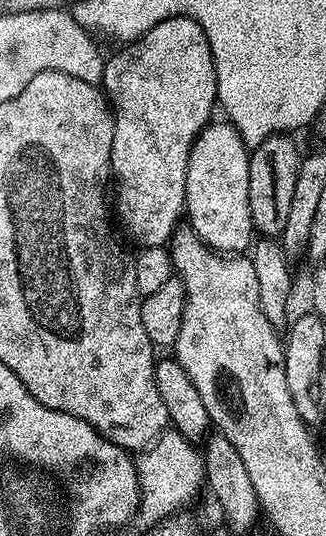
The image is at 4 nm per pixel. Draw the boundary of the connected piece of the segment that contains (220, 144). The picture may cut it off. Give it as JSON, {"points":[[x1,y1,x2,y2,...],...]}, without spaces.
{"points":[[214,120,204,127,188,156,185,208,188,225,196,231,204,245,212,247,219,254,241,255,249,251,255,237,248,204,249,167,250,150,237,128,226,120]]}

